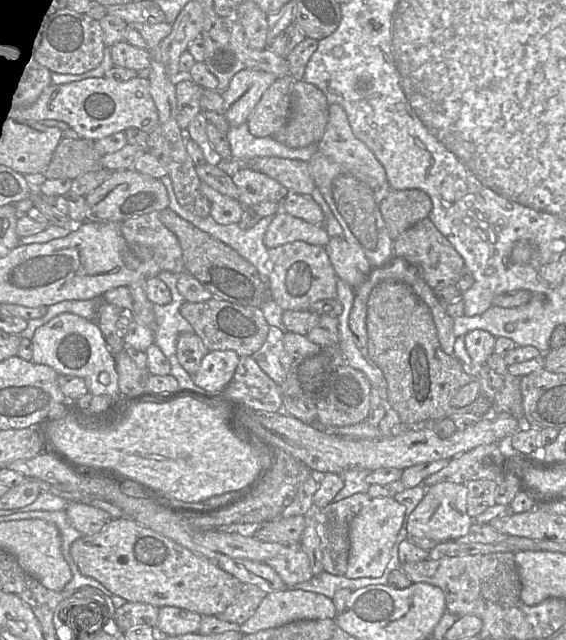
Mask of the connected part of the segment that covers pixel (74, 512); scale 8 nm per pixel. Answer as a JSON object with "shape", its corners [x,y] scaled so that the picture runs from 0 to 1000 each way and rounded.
{"shape":[[[122,784],[115,802],[124,819],[147,838],[173,833],[198,811],[193,802],[157,786]]]}

